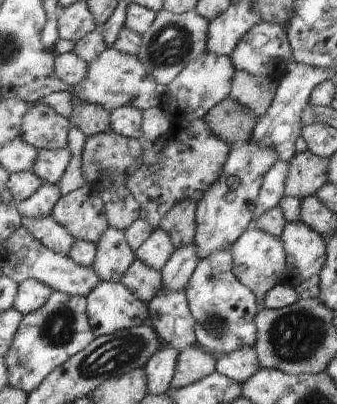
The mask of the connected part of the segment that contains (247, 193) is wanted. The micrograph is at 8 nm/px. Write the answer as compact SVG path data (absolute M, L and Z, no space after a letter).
M237 142L230 147L227 161L225 161L218 180L204 193L196 205L196 228L193 238L197 257L204 260L215 252L227 250L237 241L237 238L254 223L254 209L257 205L259 190L264 180L264 175L277 161L275 150L258 146L255 142Z

